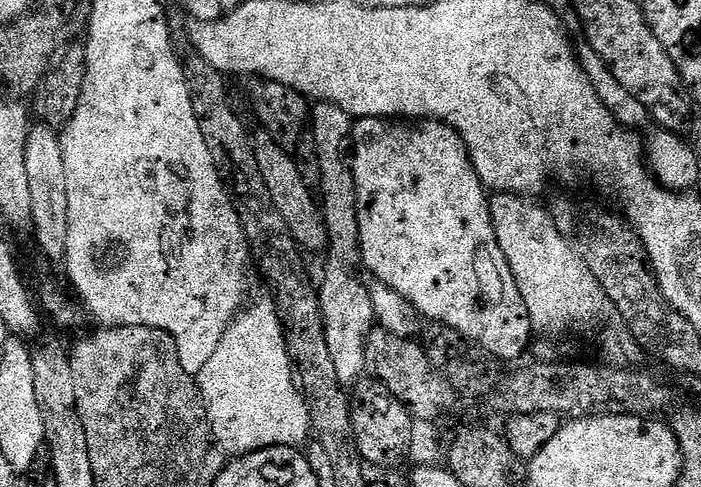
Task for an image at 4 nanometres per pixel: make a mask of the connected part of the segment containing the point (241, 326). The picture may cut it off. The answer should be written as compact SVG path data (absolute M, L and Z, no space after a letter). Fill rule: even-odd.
M270 299L258 301L253 308L245 307L226 330L222 342L218 342L218 350L210 354L206 366L202 366L195 377L206 423L221 453L235 458L263 448L299 449L300 444L307 442L308 436L310 440L308 401L301 389L296 389L292 370L294 363L288 356L277 305Z

